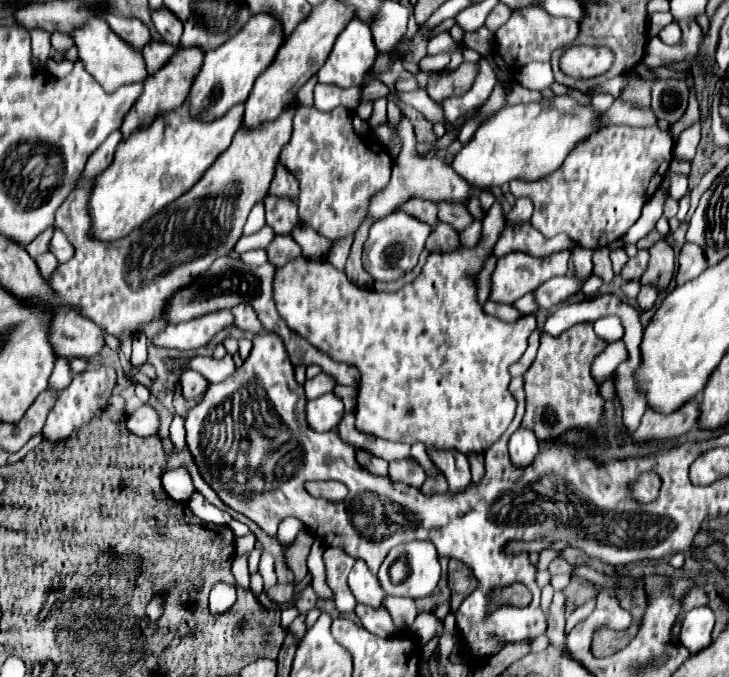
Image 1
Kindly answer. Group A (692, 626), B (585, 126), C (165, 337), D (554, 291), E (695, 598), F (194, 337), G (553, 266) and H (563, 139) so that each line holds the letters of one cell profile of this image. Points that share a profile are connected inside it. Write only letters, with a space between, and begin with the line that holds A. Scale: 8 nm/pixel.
A
B H
C F
D
E
G

